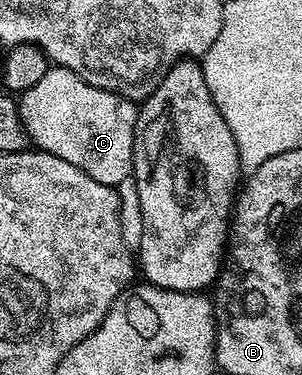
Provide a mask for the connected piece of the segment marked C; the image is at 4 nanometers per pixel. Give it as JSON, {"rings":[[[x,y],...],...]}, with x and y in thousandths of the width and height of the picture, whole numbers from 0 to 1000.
{"rings":[[[166,173],[156,203],[63,256],[56,296],[83,365],[146,411],[248,437],[301,480],[387,499],[440,472],[440,387],[457,285],[364,240],[288,224],[275,203]]]}

